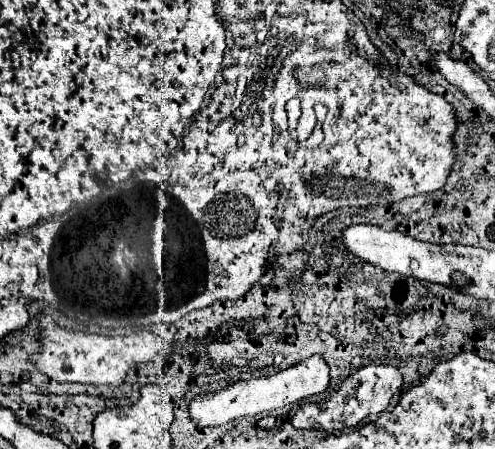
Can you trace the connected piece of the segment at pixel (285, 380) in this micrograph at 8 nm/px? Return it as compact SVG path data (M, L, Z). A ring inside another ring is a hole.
M313 355L293 367L281 369L273 375L265 375L265 377L251 377L245 381L237 381L227 385L225 389L219 389L217 393L203 393L197 395L195 399L191 399L187 413L191 417L191 421L197 427L221 427L237 417L247 417L247 415L257 415L257 413L265 413L271 409L281 409L289 403L313 397L313 395L321 395L325 393L329 387L329 365L325 363L325 359L321 355Z

